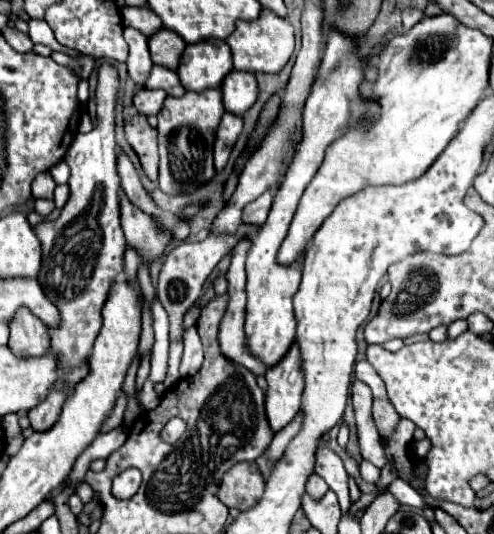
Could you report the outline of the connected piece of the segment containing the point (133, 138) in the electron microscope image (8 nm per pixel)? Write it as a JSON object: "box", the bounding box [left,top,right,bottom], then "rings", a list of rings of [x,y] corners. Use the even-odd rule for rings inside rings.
{"box":[123,115,159,181],"rings":[[[133,115],[125,119],[123,123],[125,139],[137,153],[143,173],[155,181],[157,179],[157,165],[159,165],[159,153],[157,153],[157,129],[153,129],[147,123],[145,115]]]}

